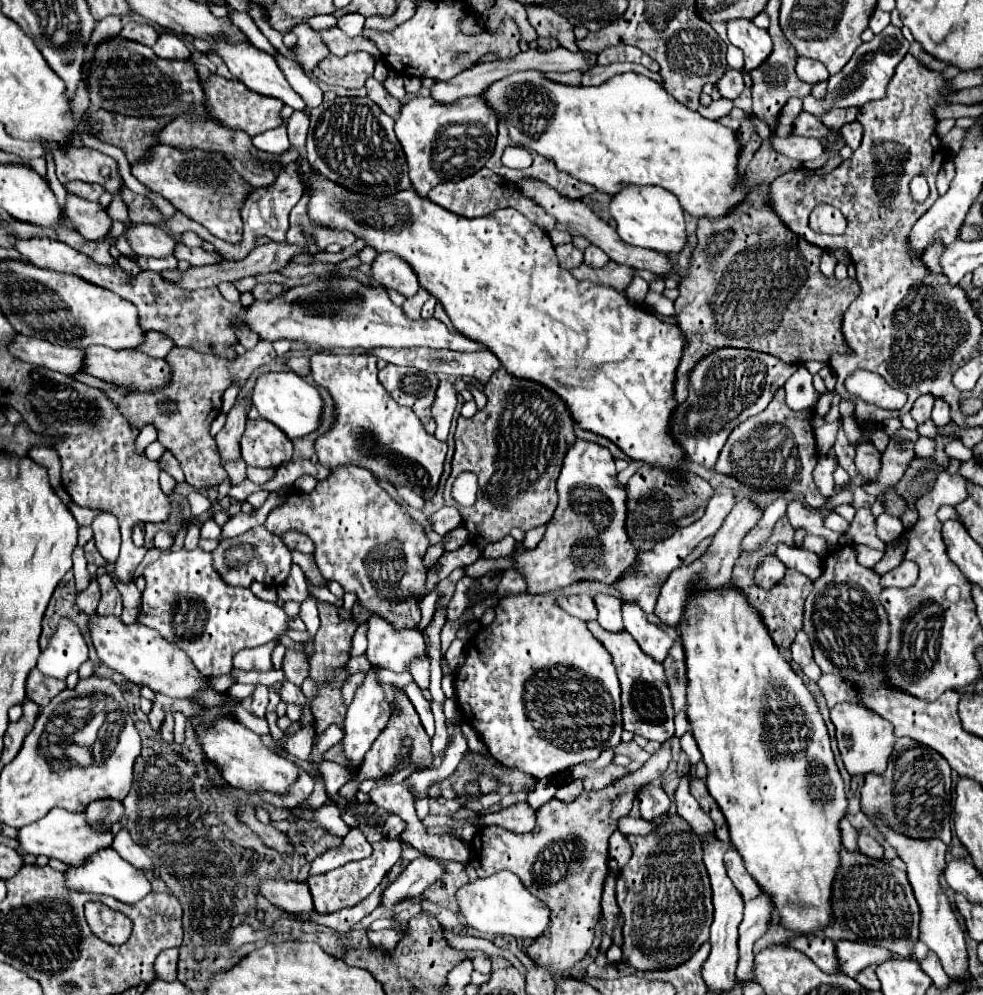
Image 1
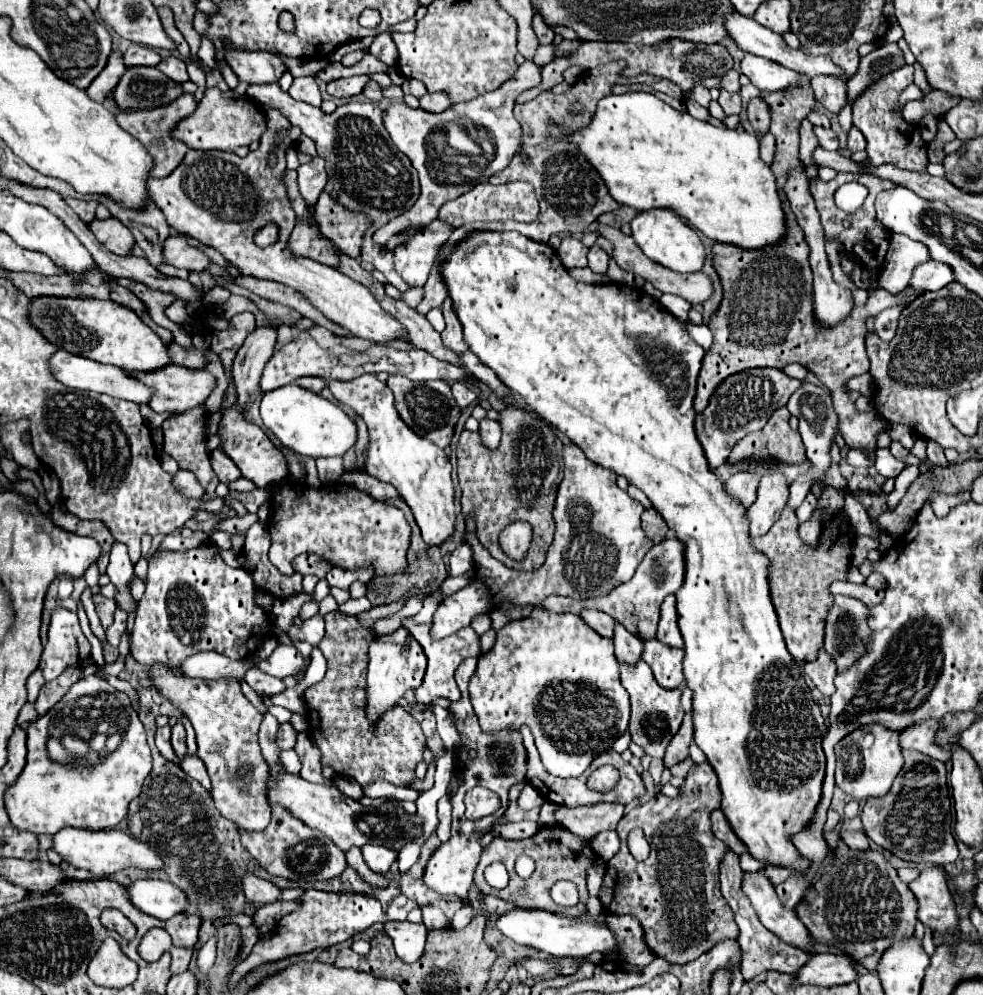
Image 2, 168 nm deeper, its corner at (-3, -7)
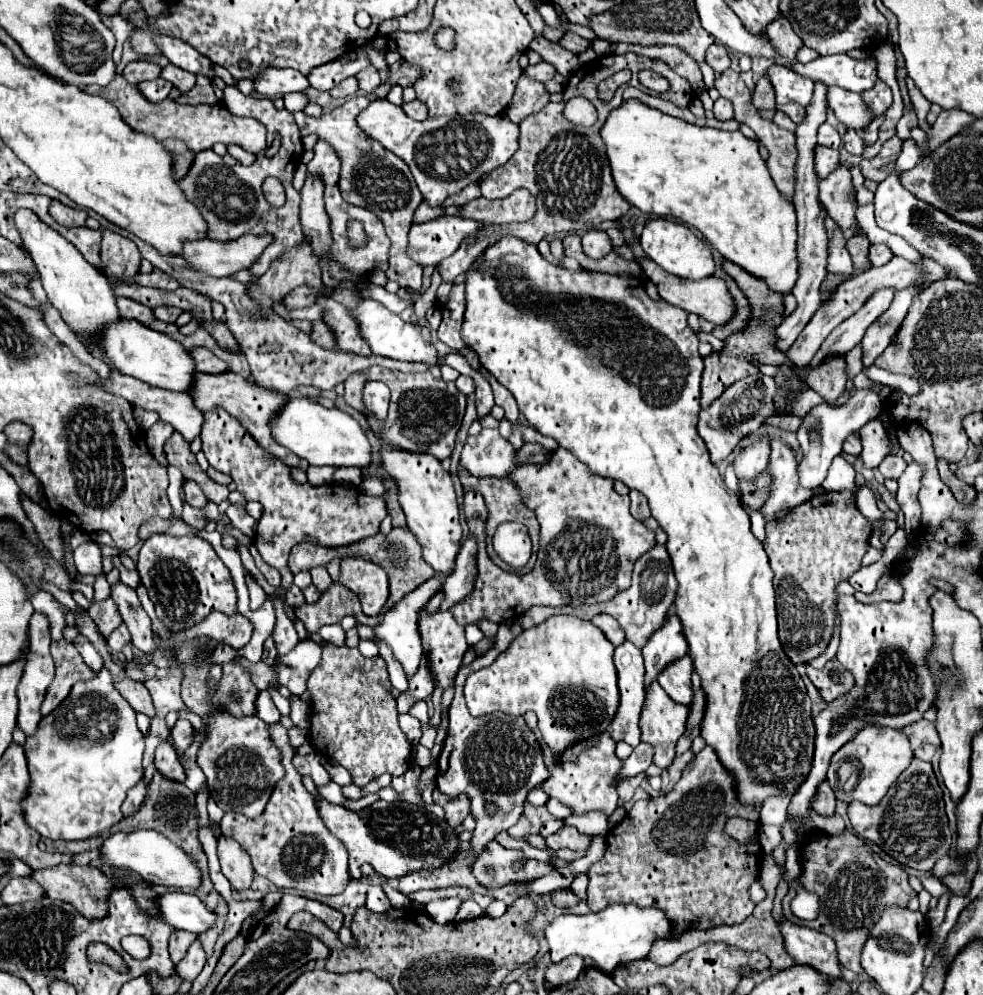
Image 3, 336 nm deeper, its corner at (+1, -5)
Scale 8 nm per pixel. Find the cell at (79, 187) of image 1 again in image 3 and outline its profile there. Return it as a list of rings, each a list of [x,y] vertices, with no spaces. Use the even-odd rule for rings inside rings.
[[[52,201],[50,203],[50,215],[64,227],[72,229],[72,227],[82,227],[84,221],[86,221],[86,211],[80,211],[80,209],[72,209],[72,207],[66,207],[62,205],[60,201]]]

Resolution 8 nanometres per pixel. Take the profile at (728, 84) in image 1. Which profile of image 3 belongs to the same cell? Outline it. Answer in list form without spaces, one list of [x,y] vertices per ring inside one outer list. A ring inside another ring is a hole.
[[[720,97],[716,103],[714,103],[714,117],[718,119],[718,121],[728,121],[728,119],[732,119],[734,117],[734,109],[732,109],[732,105],[730,105],[730,101],[726,101],[724,97]]]

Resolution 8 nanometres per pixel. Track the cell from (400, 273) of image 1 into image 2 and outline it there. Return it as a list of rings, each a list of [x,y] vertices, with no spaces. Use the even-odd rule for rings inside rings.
[[[438,219],[432,221],[422,233],[418,233],[406,245],[394,249],[394,271],[410,287],[422,287],[426,283],[426,275],[430,275],[438,249],[450,237],[450,231],[450,225]]]

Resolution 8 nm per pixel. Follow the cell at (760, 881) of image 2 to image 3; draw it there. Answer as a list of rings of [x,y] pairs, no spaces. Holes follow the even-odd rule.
[[[790,921],[778,923],[786,951],[800,963],[826,973],[832,979],[842,979],[842,969],[838,963],[838,951],[832,937],[818,933],[808,927],[794,925]]]

